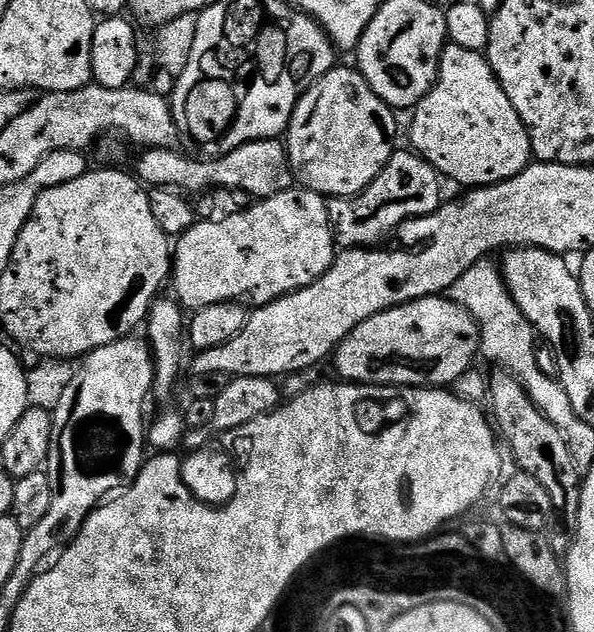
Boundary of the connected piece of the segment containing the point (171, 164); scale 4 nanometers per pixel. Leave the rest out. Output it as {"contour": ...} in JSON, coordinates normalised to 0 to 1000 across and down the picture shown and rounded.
{"contour":[[[473,218],[421,220],[391,241],[337,250],[340,253],[305,242],[301,237],[266,233],[241,237],[232,255],[234,285],[258,297],[291,297],[323,309],[354,297],[384,299],[394,305],[399,301],[414,302],[428,315],[476,305],[495,290],[493,267]]]}

